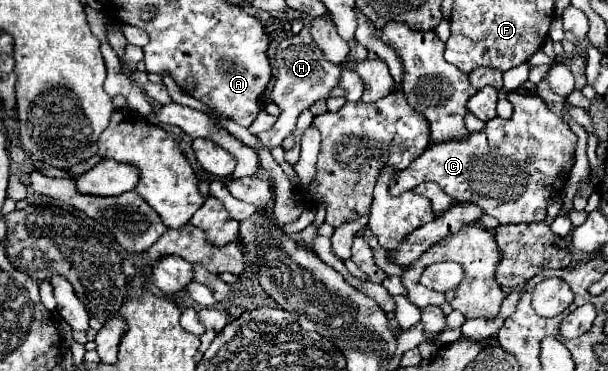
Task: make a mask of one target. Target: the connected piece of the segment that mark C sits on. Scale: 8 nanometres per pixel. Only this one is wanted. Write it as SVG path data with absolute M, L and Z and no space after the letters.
M509 91L507 99L513 105L511 119L489 119L483 131L469 133L467 139L447 139L443 143L431 145L421 157L417 157L407 169L399 171L391 181L391 193L401 195L423 181L435 181L441 189L461 203L475 203L483 213L495 217L499 223L539 223L545 221L547 205L551 195L559 195L567 183L569 163L575 157L577 137L567 123L549 107L537 93L519 93Z

